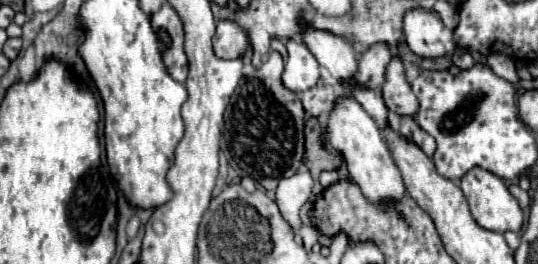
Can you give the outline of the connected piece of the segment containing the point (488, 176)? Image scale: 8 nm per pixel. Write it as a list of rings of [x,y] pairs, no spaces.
[[[472,168],[464,178],[462,178],[462,184],[460,184],[468,204],[470,204],[470,212],[474,216],[474,220],[486,228],[486,230],[492,230],[492,232],[506,232],[506,230],[512,230],[512,232],[520,232],[522,228],[522,210],[516,202],[516,198],[508,192],[508,188],[504,186],[504,182],[494,176],[492,172],[488,170],[482,170],[482,168]]]

